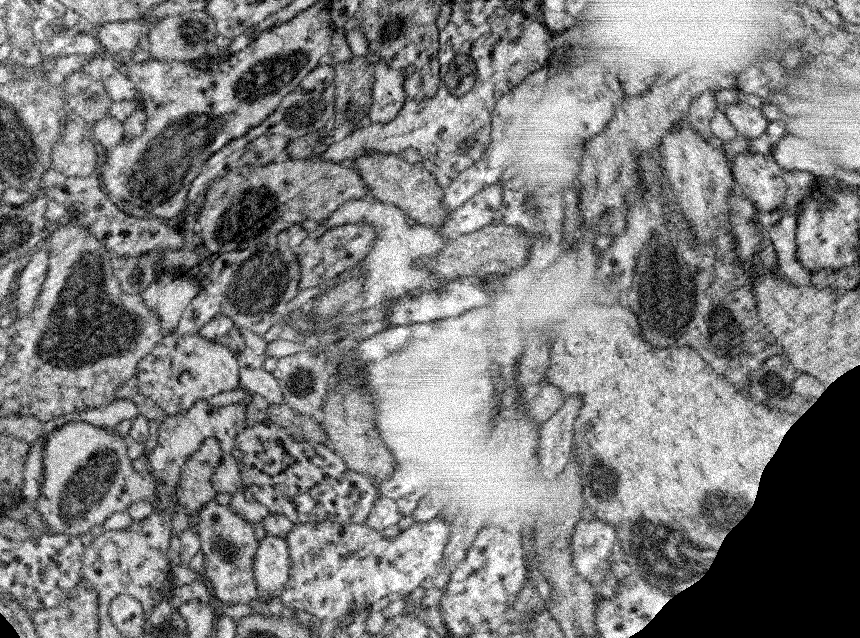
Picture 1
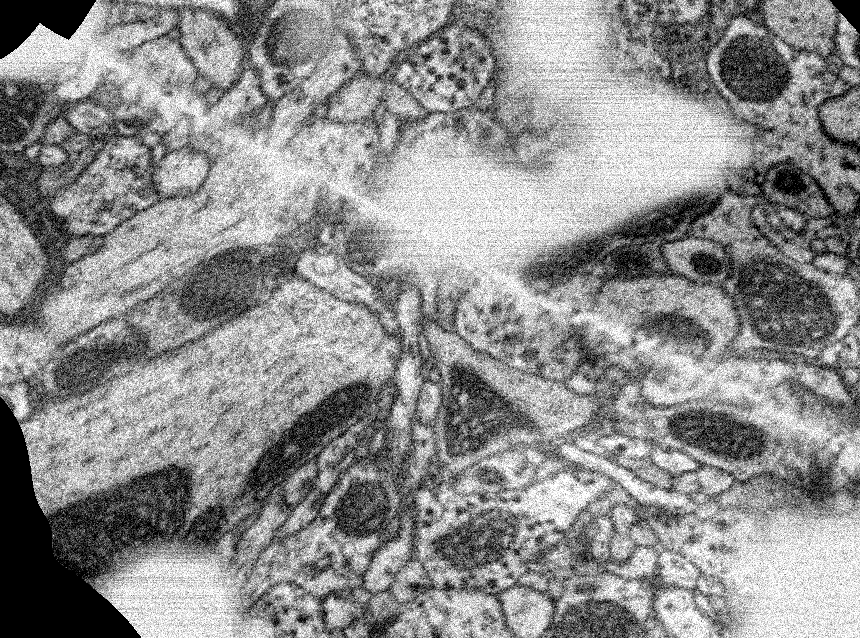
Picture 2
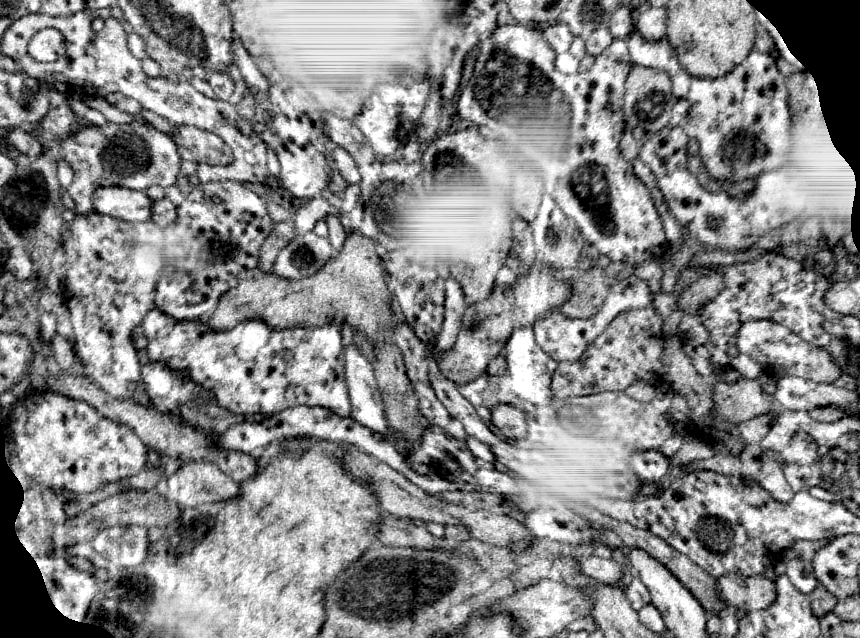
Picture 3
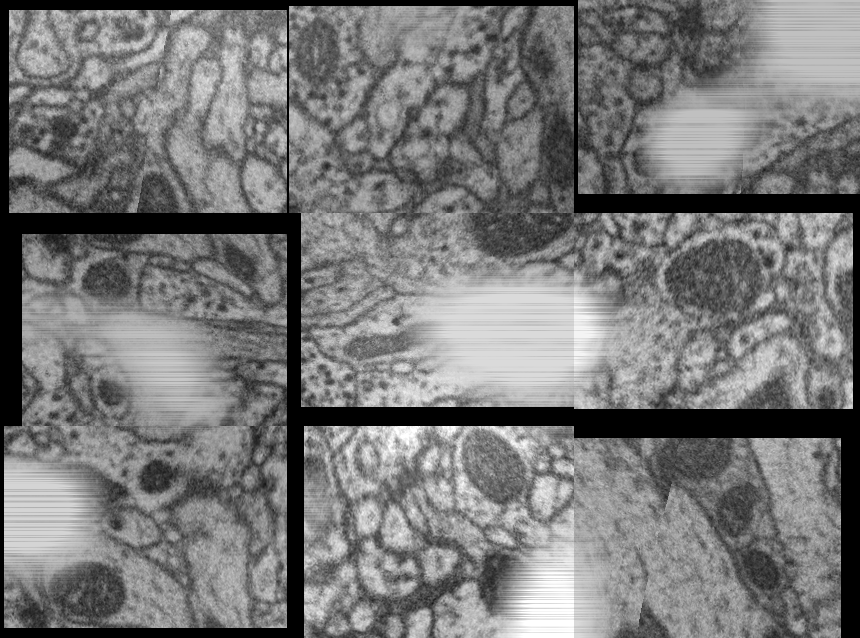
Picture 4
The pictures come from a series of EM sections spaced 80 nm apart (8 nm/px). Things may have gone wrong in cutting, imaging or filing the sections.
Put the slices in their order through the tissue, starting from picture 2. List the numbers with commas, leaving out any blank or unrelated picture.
2, 4, 3, 1

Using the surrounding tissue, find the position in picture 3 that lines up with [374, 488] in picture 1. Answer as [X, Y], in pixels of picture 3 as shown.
[187, 315]

